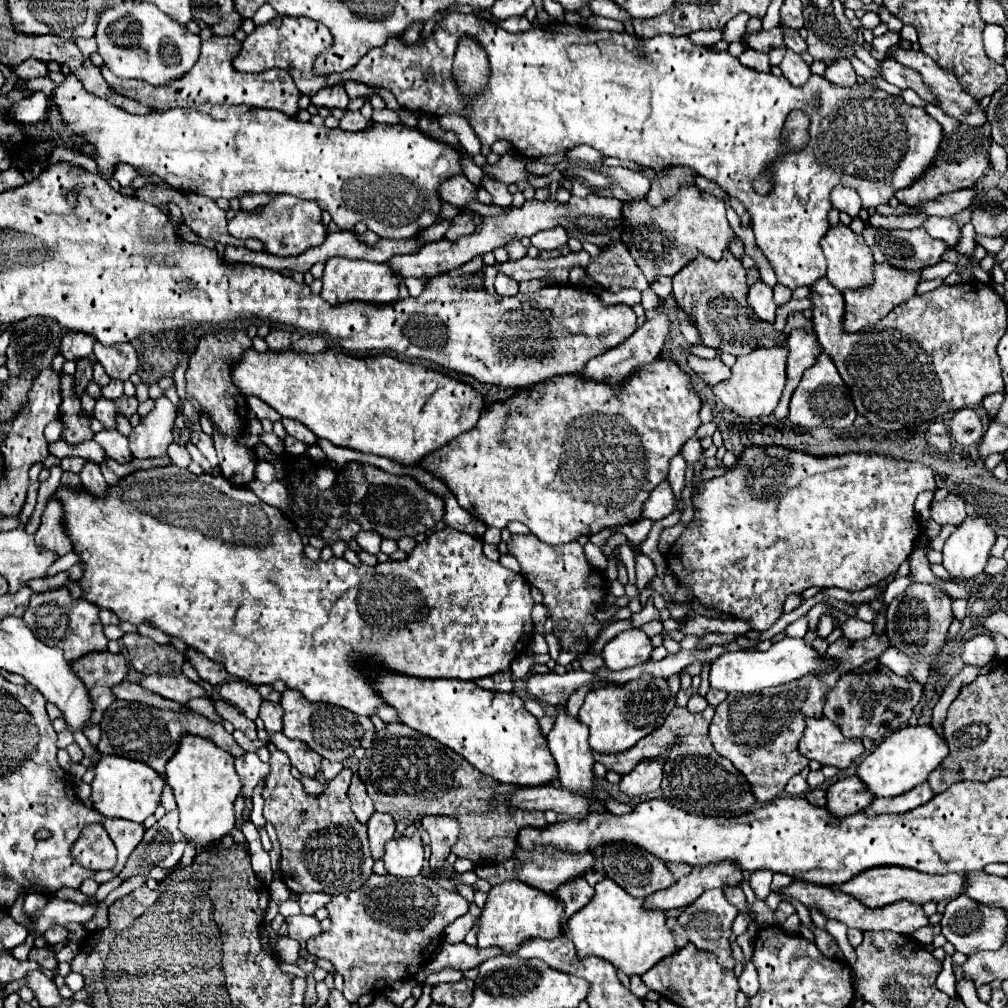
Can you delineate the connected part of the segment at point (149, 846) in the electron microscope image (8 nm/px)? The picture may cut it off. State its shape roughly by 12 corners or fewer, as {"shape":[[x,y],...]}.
{"shape":[[146,830],[120,876],[156,866],[174,868],[186,848],[186,836]]}

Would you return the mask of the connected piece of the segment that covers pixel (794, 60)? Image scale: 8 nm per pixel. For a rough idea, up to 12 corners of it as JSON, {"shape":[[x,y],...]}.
{"shape":[[786,50],[780,62],[782,76],[794,86],[812,74],[810,66],[796,52]]}

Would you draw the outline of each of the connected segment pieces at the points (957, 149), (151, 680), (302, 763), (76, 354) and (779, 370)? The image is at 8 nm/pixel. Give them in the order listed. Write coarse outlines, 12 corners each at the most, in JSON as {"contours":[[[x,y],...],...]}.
{"contours":[[[960,124],[944,134],[928,176],[898,190],[920,206],[972,188],[984,174],[988,138]],[[144,676],[144,688],[186,704],[206,696],[200,684],[178,676]],[[268,732],[278,750],[290,756],[292,766],[310,778],[320,770],[320,756],[300,740],[282,732]],[[68,332],[60,352],[66,360],[78,360],[92,354],[94,338],[82,332]],[[786,348],[736,358],[708,388],[738,416],[774,412],[786,384]]]}

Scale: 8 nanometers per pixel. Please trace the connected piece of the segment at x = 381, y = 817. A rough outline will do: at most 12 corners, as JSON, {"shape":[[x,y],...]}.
{"shape":[[372,814],[368,838],[374,860],[382,858],[384,844],[394,838],[390,814]]}

